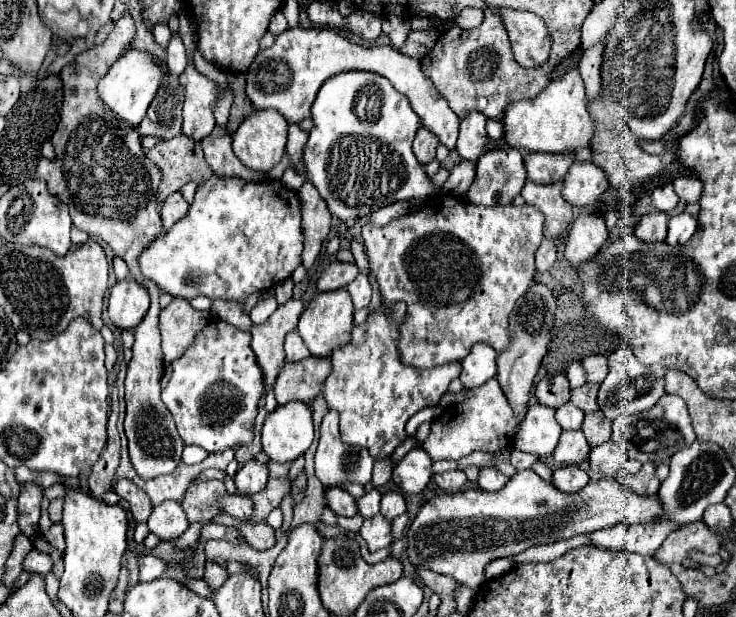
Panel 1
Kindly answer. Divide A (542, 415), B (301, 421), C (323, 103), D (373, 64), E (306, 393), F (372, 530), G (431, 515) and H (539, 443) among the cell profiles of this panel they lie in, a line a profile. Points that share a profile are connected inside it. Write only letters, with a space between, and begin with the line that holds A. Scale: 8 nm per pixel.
A H
B
C
D
E
F
G

